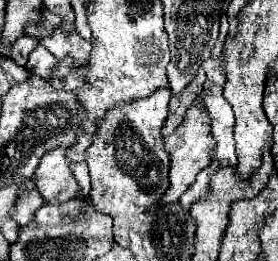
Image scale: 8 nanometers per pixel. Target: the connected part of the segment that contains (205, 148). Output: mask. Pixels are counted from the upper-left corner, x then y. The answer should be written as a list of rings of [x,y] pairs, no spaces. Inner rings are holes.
[[[201,93],[201,95],[193,101],[193,105],[187,109],[187,115],[185,115],[183,123],[181,123],[169,137],[165,137],[165,149],[167,149],[169,159],[171,159],[169,189],[167,189],[165,197],[163,197],[165,203],[177,201],[177,199],[181,197],[181,193],[187,189],[187,185],[195,181],[195,175],[197,175],[201,169],[209,167],[209,165],[213,163],[213,159],[215,159],[215,155],[213,155],[215,151],[213,151],[213,149],[217,147],[217,141],[215,141],[215,137],[213,137],[213,133],[211,133],[211,117],[209,117],[209,111],[205,109],[203,99],[205,99],[205,95]]]

